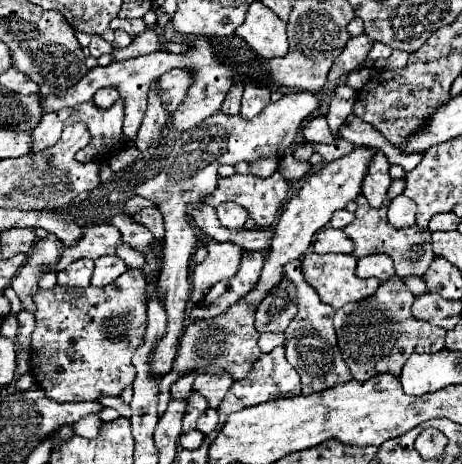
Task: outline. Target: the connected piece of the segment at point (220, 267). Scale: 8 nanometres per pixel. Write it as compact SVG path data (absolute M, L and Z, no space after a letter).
M207 241L207 259L199 263L193 269L193 291L191 291L191 301L199 303L205 293L211 289L221 279L229 279L237 273L239 261L241 261L241 247L229 245L229 243L217 243L217 241Z

